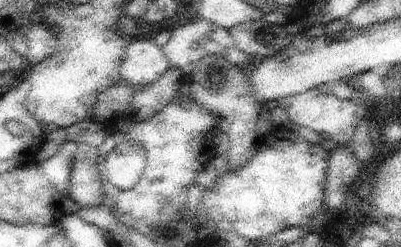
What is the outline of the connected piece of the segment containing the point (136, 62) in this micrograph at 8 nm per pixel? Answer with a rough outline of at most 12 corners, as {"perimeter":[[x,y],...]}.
{"perimeter":[[132,39],[121,81],[152,86],[168,69],[167,54],[151,40]]}

